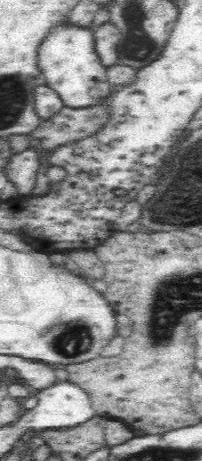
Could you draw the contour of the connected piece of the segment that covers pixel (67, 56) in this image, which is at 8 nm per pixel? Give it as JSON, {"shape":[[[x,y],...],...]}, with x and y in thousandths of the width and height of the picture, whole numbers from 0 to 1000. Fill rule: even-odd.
{"shape":[[[282,56],[267,74],[198,95],[173,130],[218,187],[282,208],[307,232],[416,236],[510,226],[569,189],[520,171],[510,139],[465,113],[455,65]]]}

